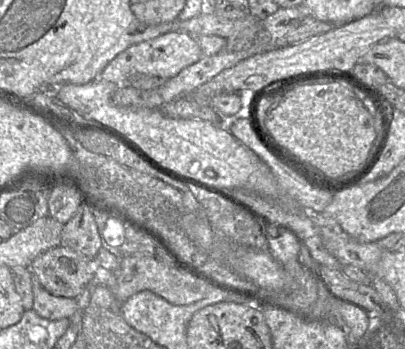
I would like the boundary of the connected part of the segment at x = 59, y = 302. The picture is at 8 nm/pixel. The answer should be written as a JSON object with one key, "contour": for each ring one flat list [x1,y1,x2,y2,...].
{"contour":[[32,276,33,309,41,317,47,320,70,319,76,312,80,311,76,299,54,296,49,293]]}

